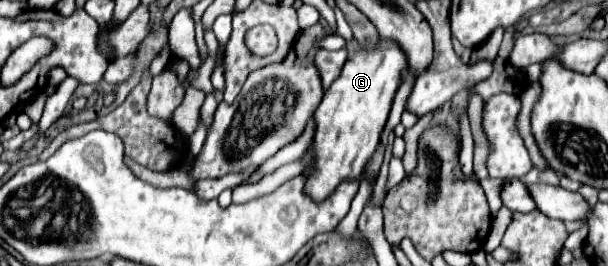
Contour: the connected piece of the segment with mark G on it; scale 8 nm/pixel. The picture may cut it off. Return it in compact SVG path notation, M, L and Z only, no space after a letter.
M378 37L378 43L372 49L362 47L356 55L346 59L340 77L334 79L314 113L316 135L312 147L316 159L304 171L308 175L306 191L314 201L324 201L344 179L360 179L364 165L380 141L394 95L406 69L408 59L404 51L392 39L384 37Z

